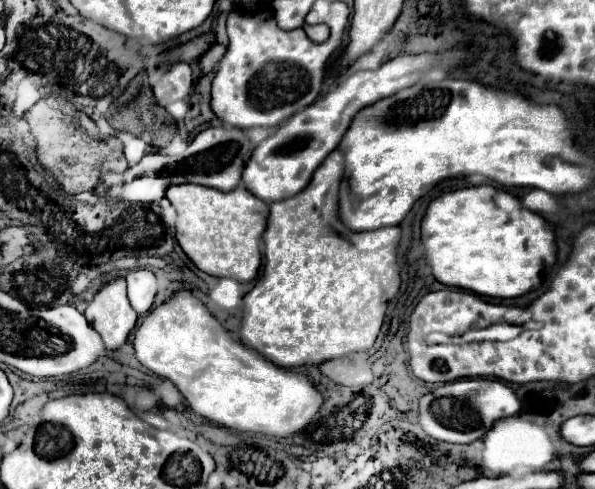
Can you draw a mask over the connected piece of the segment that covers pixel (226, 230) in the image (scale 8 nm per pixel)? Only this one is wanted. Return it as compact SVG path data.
M180 184L166 190L166 198L178 210L176 242L196 268L210 276L236 278L240 282L250 282L258 276L258 238L266 228L268 204L246 192L244 186L238 186L232 192L218 192L200 184Z

